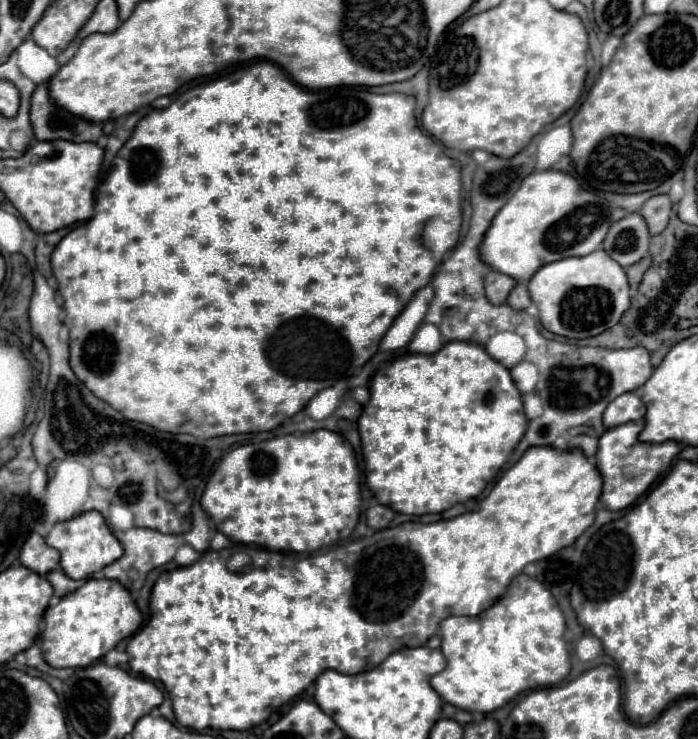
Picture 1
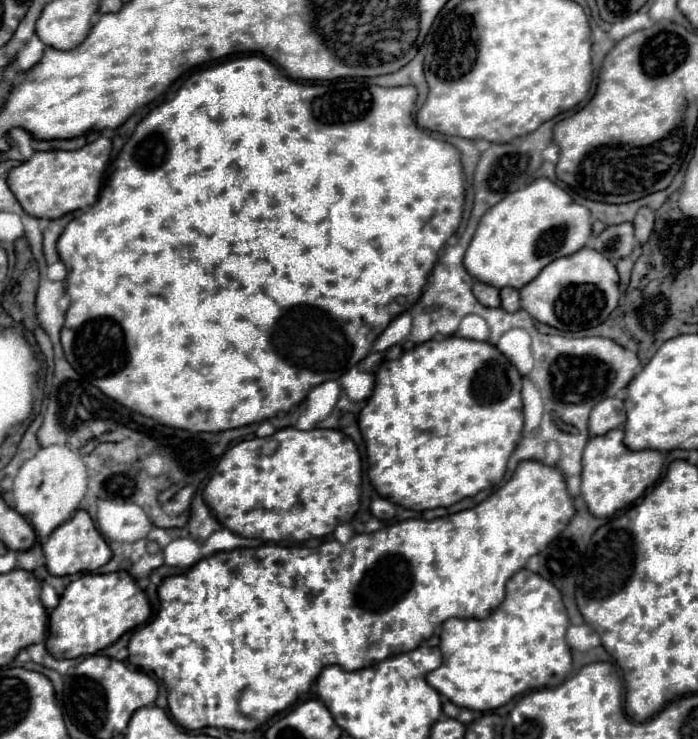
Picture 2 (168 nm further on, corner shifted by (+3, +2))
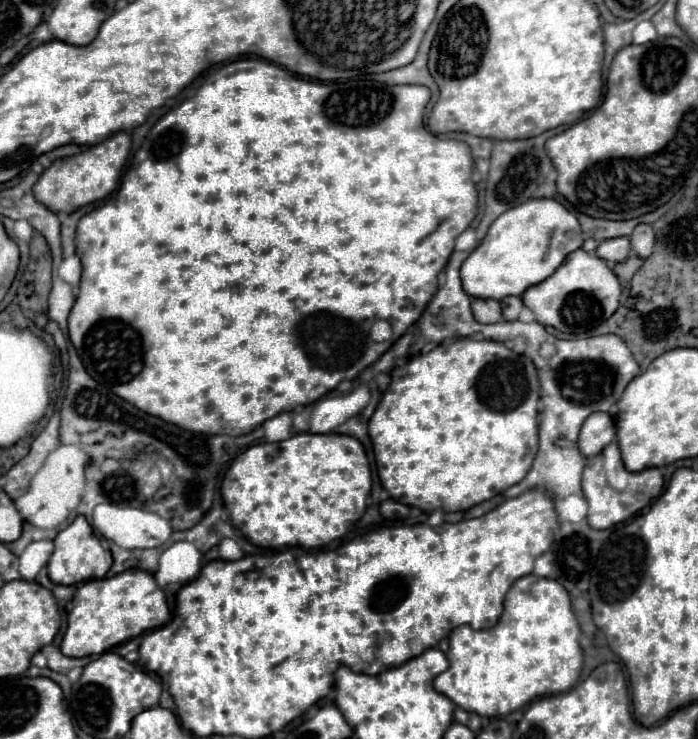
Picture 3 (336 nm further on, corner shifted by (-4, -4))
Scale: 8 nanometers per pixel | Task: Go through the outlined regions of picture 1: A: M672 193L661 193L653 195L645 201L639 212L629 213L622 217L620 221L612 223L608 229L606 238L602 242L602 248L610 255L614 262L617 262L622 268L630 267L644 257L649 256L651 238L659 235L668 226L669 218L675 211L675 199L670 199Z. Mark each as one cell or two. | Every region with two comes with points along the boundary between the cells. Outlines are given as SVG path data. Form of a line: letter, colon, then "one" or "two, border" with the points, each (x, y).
A: two, border (639, 211), (646, 224), (652, 236)

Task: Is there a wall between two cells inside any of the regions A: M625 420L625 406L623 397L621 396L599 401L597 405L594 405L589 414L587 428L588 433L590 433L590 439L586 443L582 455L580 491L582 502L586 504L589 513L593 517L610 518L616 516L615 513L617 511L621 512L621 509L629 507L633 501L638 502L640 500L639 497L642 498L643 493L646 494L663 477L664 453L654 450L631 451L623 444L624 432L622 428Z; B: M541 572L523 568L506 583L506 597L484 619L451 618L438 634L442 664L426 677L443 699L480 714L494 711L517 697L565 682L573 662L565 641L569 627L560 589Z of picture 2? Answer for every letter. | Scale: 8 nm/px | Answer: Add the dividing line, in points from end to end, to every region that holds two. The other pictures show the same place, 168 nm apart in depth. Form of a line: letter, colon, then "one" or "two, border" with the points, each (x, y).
A: two, border (621, 428), (613, 428), (600, 435), (590, 437)
B: one

